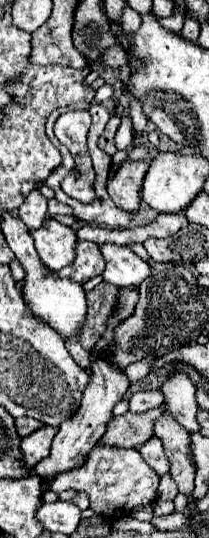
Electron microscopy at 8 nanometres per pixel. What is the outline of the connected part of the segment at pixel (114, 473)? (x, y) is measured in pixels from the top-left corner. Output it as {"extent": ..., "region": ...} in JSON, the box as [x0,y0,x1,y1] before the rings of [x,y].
{"extent":[50,445,160,517],"region":[[[100,445],[94,449],[94,455],[90,455],[82,471],[84,473],[60,473],[50,489],[54,493],[62,493],[64,489],[88,493],[92,511],[104,517],[126,517],[132,513],[132,507],[150,505],[156,499],[160,477],[136,455],[134,449],[108,449],[106,445]]]}

